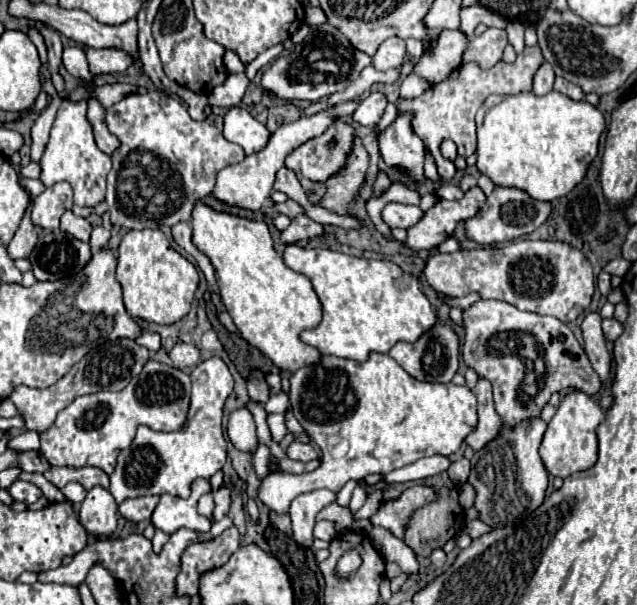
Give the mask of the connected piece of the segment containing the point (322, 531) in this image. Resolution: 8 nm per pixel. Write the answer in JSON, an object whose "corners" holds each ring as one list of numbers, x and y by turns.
{"corners":[[318,521,314,525,314,539,324,539,324,541,332,541,336,537,334,525,330,521]]}

